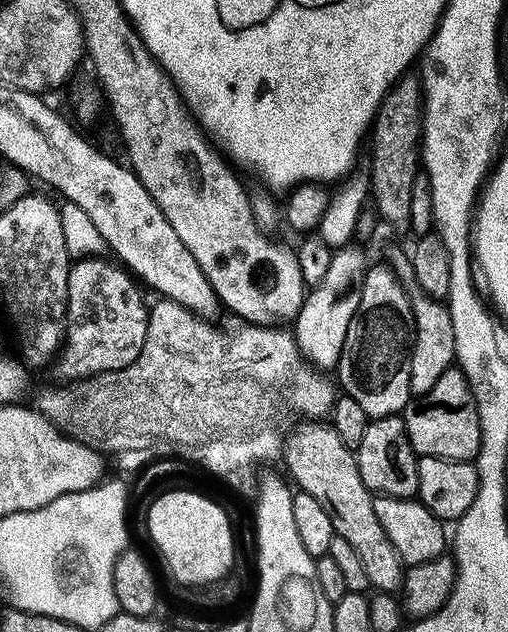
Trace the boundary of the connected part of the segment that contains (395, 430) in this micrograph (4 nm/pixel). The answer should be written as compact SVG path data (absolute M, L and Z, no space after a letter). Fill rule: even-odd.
M401 414L370 420L367 432L363 432L363 440L359 440L355 453L359 476L363 476L363 484L374 495L387 498L417 498L419 455L411 448L411 440L407 440L407 428Z

